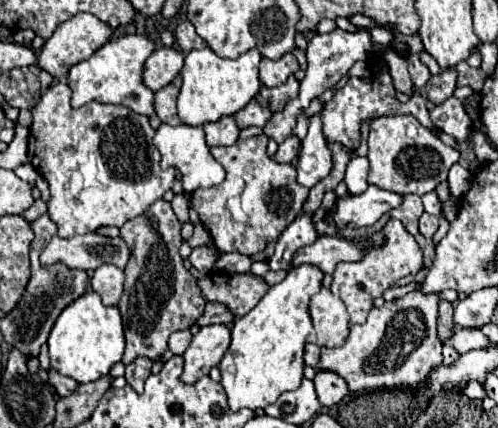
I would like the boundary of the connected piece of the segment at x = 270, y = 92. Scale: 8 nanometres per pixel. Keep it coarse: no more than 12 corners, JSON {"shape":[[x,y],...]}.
{"shape":[[292,75],[278,87],[262,87],[256,101],[272,113],[296,99],[300,81]]}

